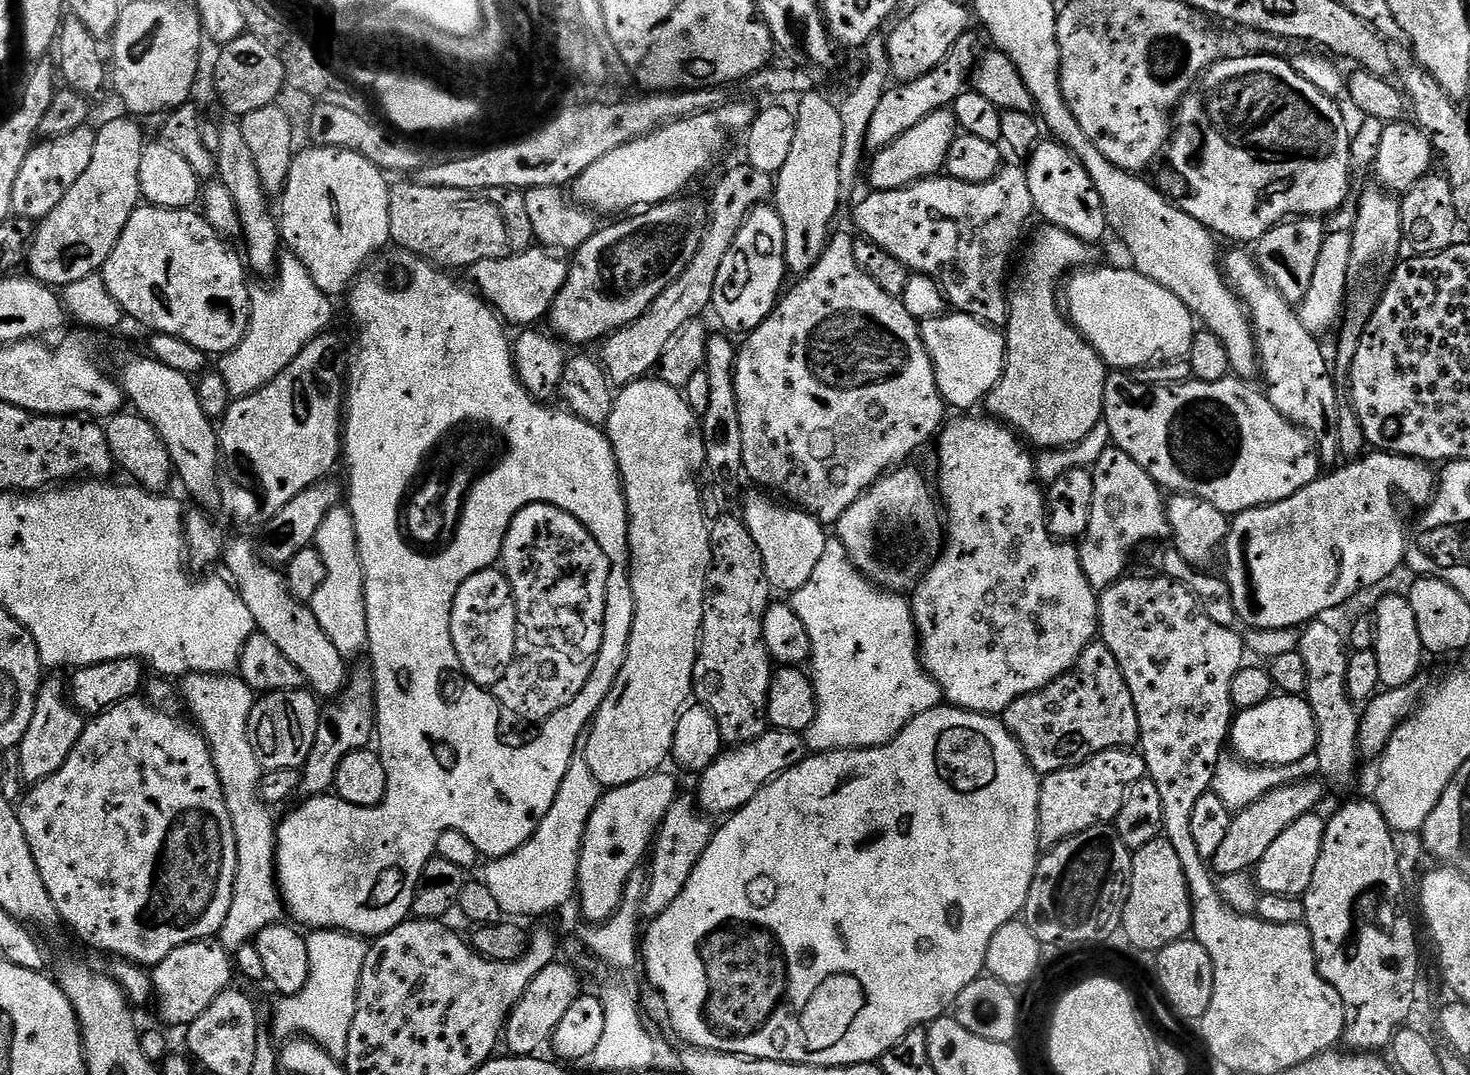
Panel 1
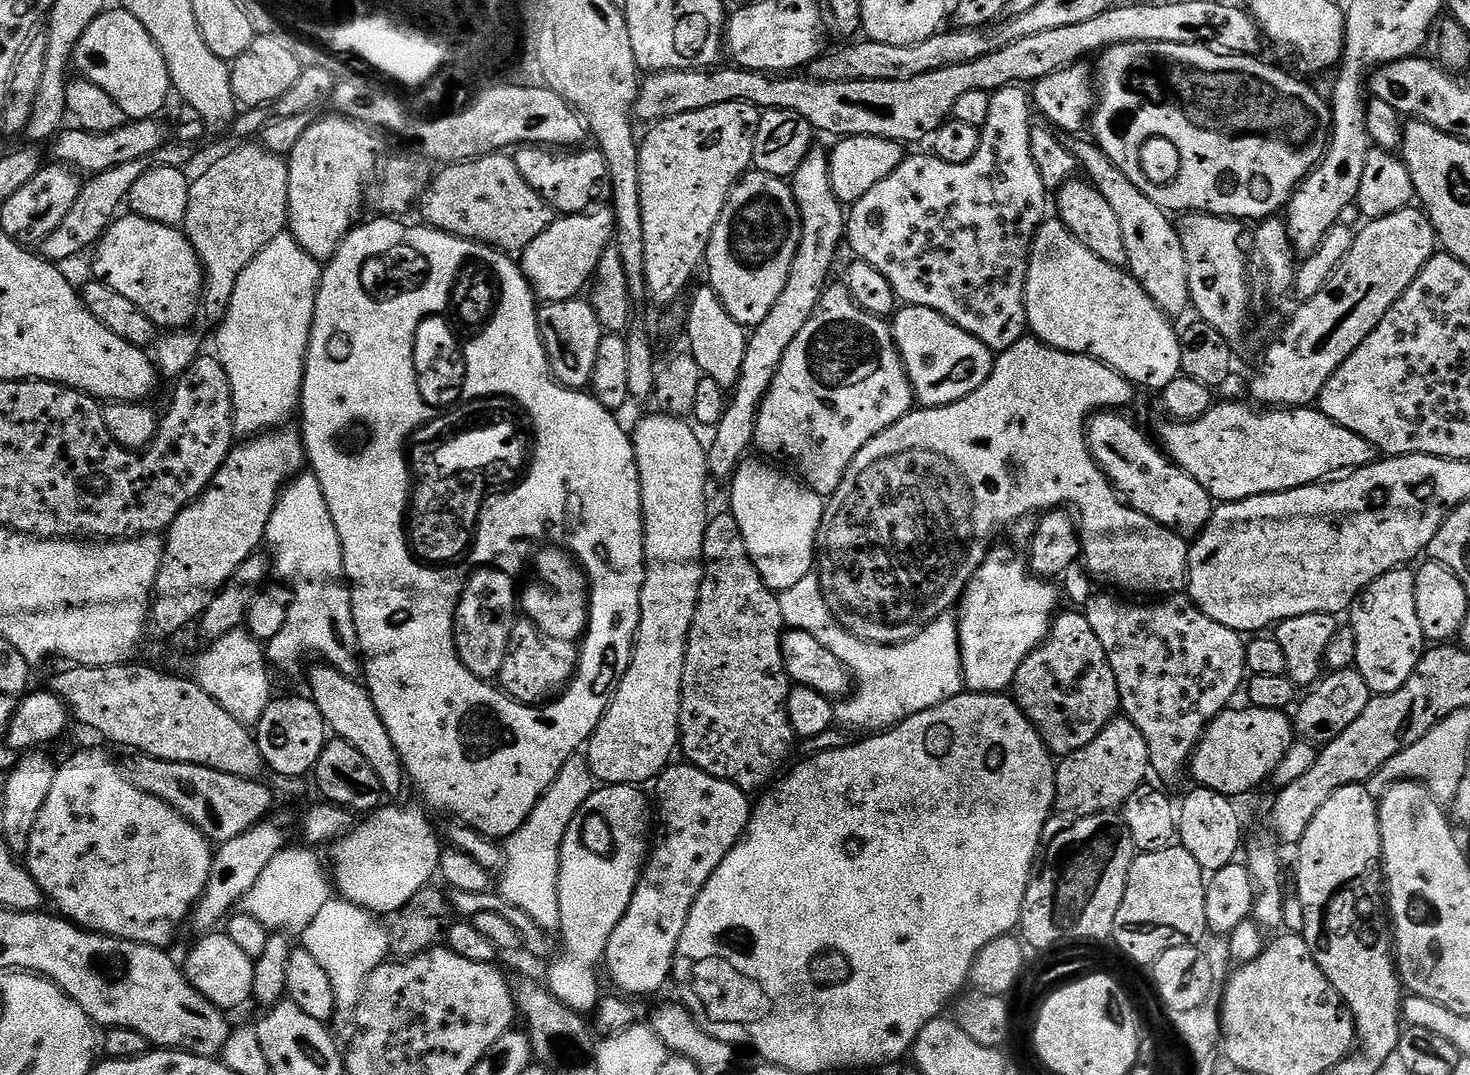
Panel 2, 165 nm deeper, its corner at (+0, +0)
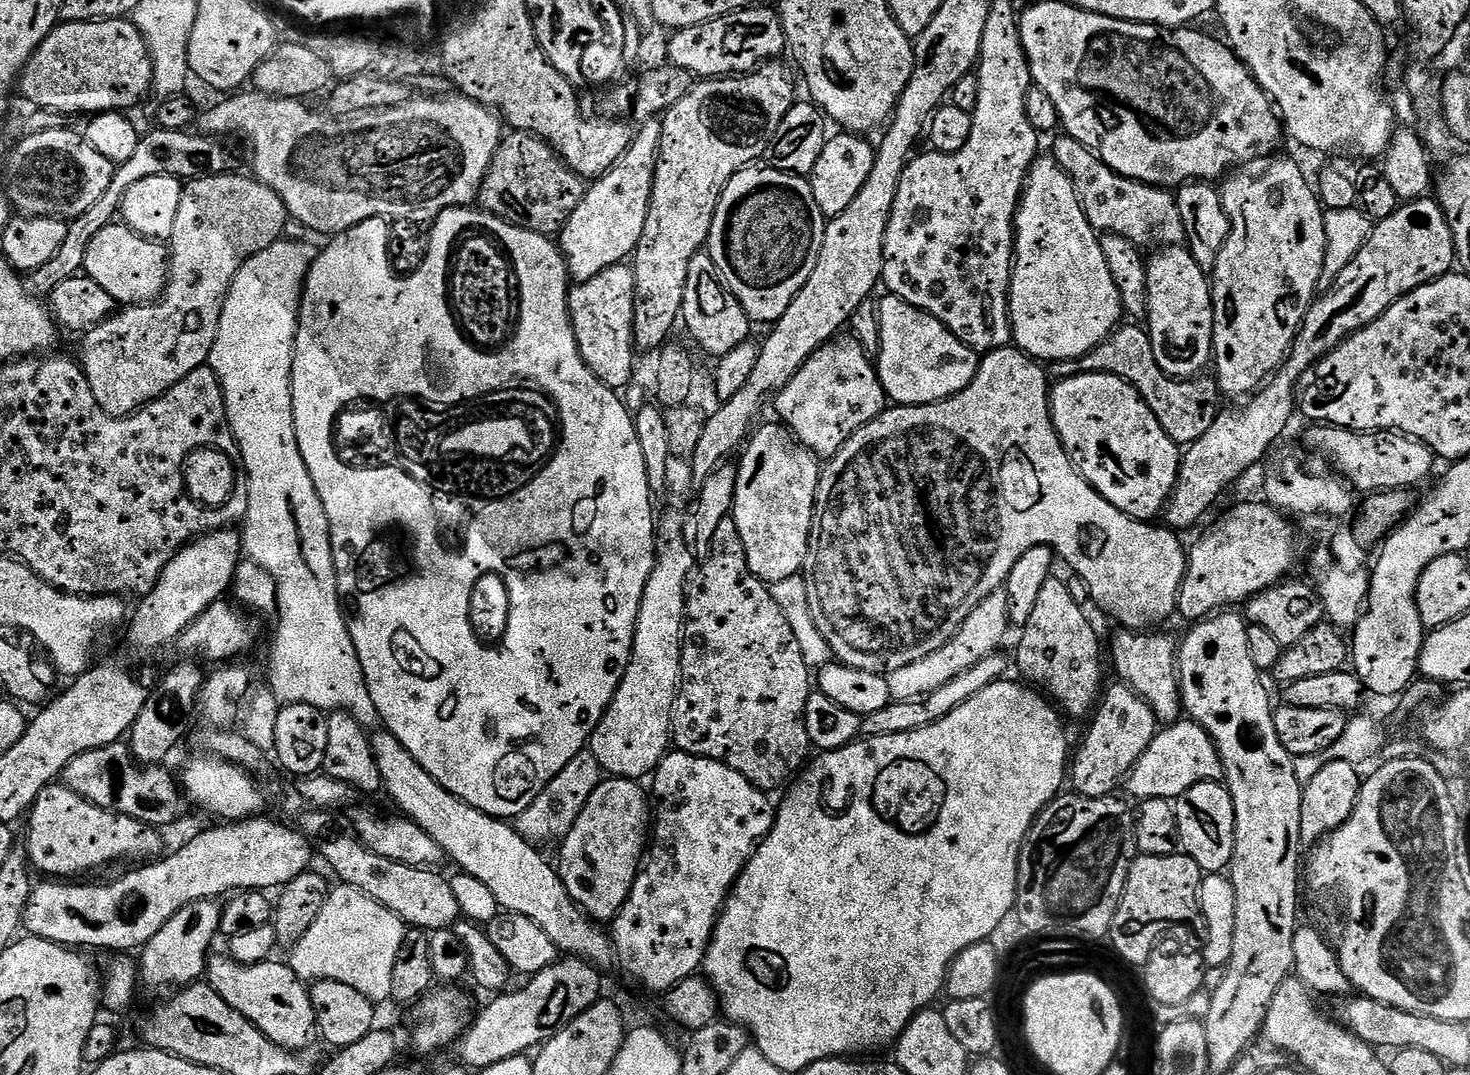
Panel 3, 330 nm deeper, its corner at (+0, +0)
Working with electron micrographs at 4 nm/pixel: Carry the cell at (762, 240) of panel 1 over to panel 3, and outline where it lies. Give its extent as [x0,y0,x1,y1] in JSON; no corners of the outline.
[706,166,826,326]

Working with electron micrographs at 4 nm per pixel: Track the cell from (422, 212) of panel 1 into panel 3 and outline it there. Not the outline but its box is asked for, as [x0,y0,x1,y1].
[479,131,586,237]

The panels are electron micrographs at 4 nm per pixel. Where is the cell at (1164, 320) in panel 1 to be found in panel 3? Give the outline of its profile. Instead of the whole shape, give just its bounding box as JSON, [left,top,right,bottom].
[1008,158,1125,362]

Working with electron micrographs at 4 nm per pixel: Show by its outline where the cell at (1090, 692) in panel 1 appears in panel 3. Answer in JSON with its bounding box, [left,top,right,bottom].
[1014,579,1105,717]

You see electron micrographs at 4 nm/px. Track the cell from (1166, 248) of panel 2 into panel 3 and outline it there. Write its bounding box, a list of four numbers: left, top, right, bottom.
[1146,246,1214,380]

